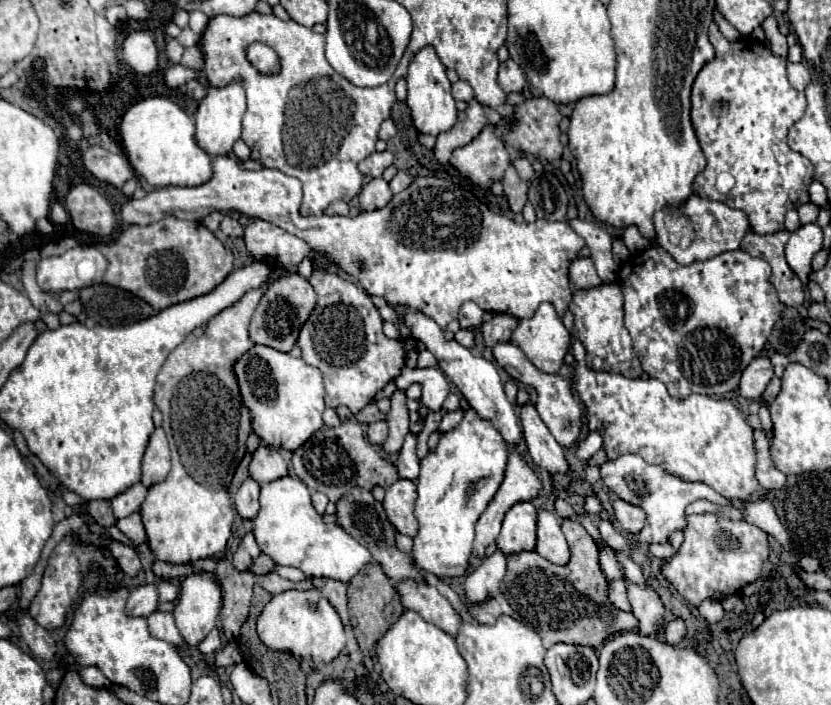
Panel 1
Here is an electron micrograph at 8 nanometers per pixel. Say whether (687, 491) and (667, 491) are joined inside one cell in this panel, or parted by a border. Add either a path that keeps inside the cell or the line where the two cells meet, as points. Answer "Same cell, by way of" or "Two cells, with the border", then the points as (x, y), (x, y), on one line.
Same cell, by way of (678, 488)

